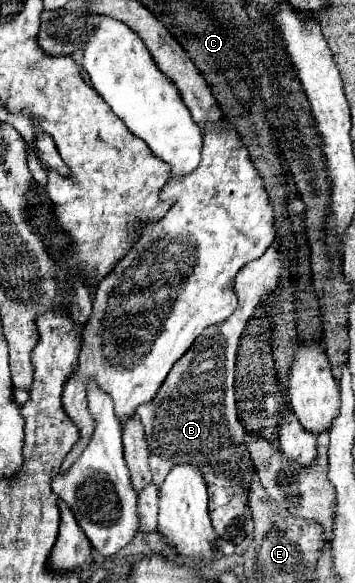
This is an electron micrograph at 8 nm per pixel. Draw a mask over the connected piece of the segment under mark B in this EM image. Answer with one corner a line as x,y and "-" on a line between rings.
273,242
273,246
269,246
261,258
257,258
257,260
249,262
245,268
241,268
235,278
235,286
233,286
233,290
239,298
235,312
227,320
205,328
201,332
201,336
197,336
197,340
193,342
191,350
187,350
175,362
169,376
165,378
163,386
157,390
155,398
137,408
137,414
141,416
141,422
145,426
149,450
153,454
171,458
173,462
195,462
197,466
201,466
201,472
205,474
205,480
209,486
209,516
211,516
213,528
223,540
229,540
233,544
243,542
253,526
249,512
245,510
245,486
249,486
249,470
253,470
253,462
251,462
249,452
243,444
246,430
237,418
237,400
235,400
235,388
233,388
235,354
237,354
241,332
243,332
247,320
253,316
255,306
263,298
267,298
267,294
277,286
281,266
283,266
283,260
277,250
277,242

